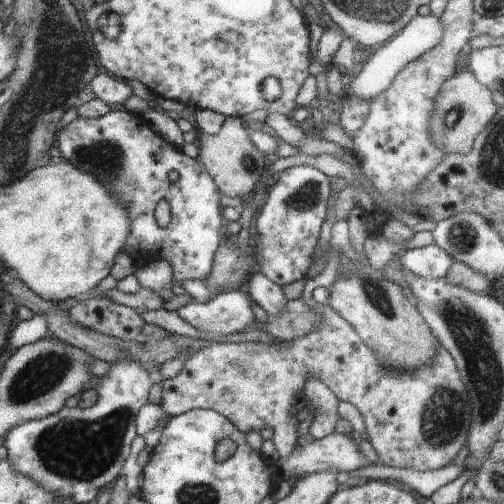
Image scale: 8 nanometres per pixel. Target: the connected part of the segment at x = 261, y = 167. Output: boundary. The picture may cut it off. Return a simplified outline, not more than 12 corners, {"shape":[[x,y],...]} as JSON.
{"shape":[[241,117],[197,129],[198,159],[220,192],[250,198],[266,172]]}

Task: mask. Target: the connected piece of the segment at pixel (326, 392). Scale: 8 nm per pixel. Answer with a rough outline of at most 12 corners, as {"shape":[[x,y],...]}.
{"shape":[[314,376],[303,393],[314,414],[308,438],[334,433],[339,398]]}

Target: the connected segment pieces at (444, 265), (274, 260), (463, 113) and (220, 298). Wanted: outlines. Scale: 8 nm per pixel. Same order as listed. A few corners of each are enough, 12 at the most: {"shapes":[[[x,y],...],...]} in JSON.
{"shapes":[[[439,244],[400,256],[402,268],[438,280],[454,266]],[[276,174],[258,209],[260,273],[284,287],[315,258],[331,179]],[[464,68],[444,84],[431,137],[468,154],[498,111],[494,93]],[[243,287],[177,313],[202,335],[241,333],[256,320]]]}

